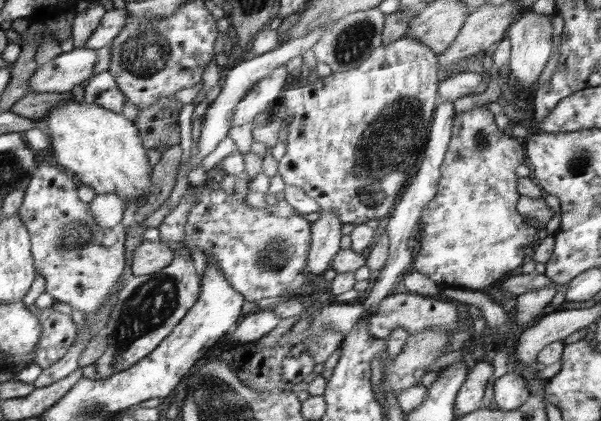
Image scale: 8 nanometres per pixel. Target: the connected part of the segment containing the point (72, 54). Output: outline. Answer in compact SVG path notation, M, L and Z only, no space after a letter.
M74 47L70 52L62 52L58 57L38 66L29 79L28 92L67 93L77 84L93 74L97 63L97 51L89 48Z

